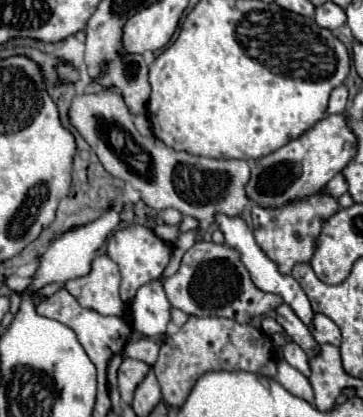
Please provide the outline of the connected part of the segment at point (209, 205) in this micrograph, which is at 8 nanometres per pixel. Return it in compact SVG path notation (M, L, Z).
M107 89L99 95L75 97L69 107L69 123L91 145L101 165L117 179L131 183L131 187L141 193L141 199L155 211L173 207L183 215L195 217L199 225L207 229L213 225L217 213L239 215L249 201L243 191L249 181L247 161L197 157L187 151L175 151L155 137L143 137L135 129L133 115L123 97L115 91Z

